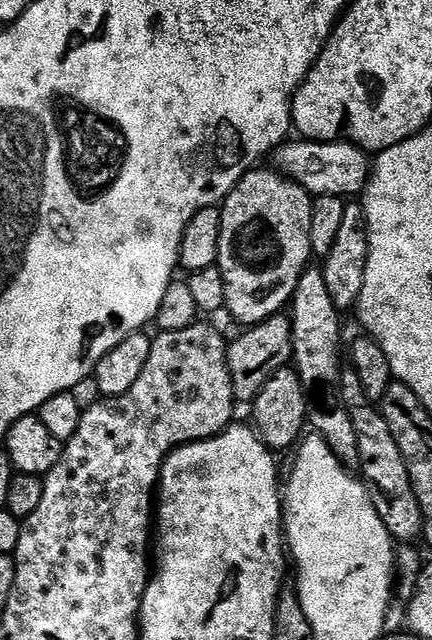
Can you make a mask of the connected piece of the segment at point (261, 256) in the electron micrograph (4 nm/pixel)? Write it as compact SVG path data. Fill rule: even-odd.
M256 167L243 176L237 183L237 187L233 187L231 194L221 203L221 247L219 248L219 260L217 264L221 271L221 279L225 279L226 312L231 312L240 321L240 326L243 327L260 325L265 319L282 314L290 306L291 296L295 294L297 283L301 279L304 269L308 268L310 261L307 260L312 260L313 257L311 244L309 243L309 219L311 218L312 194L306 193L295 181L290 181L274 168L263 168Z

